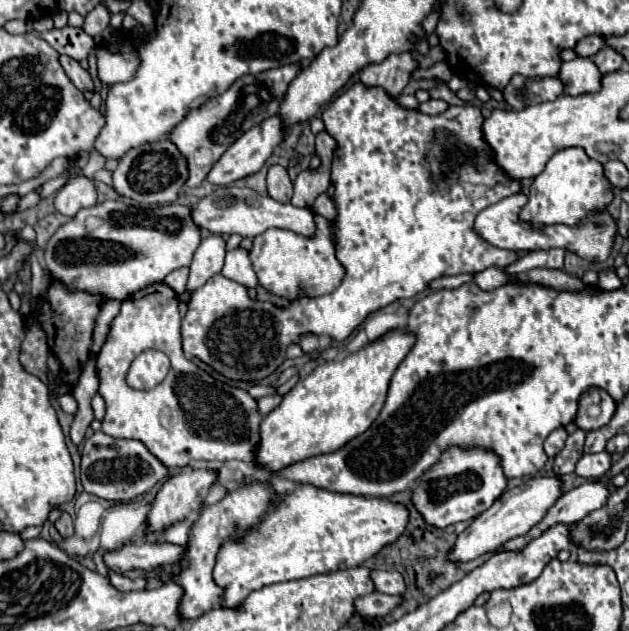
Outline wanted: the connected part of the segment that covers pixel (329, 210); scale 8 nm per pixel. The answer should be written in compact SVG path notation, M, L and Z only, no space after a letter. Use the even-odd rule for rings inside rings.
M319 194L315 204L311 206L311 210L315 210L317 214L325 216L329 222L333 222L337 218L337 208L335 208L335 200L329 194Z

